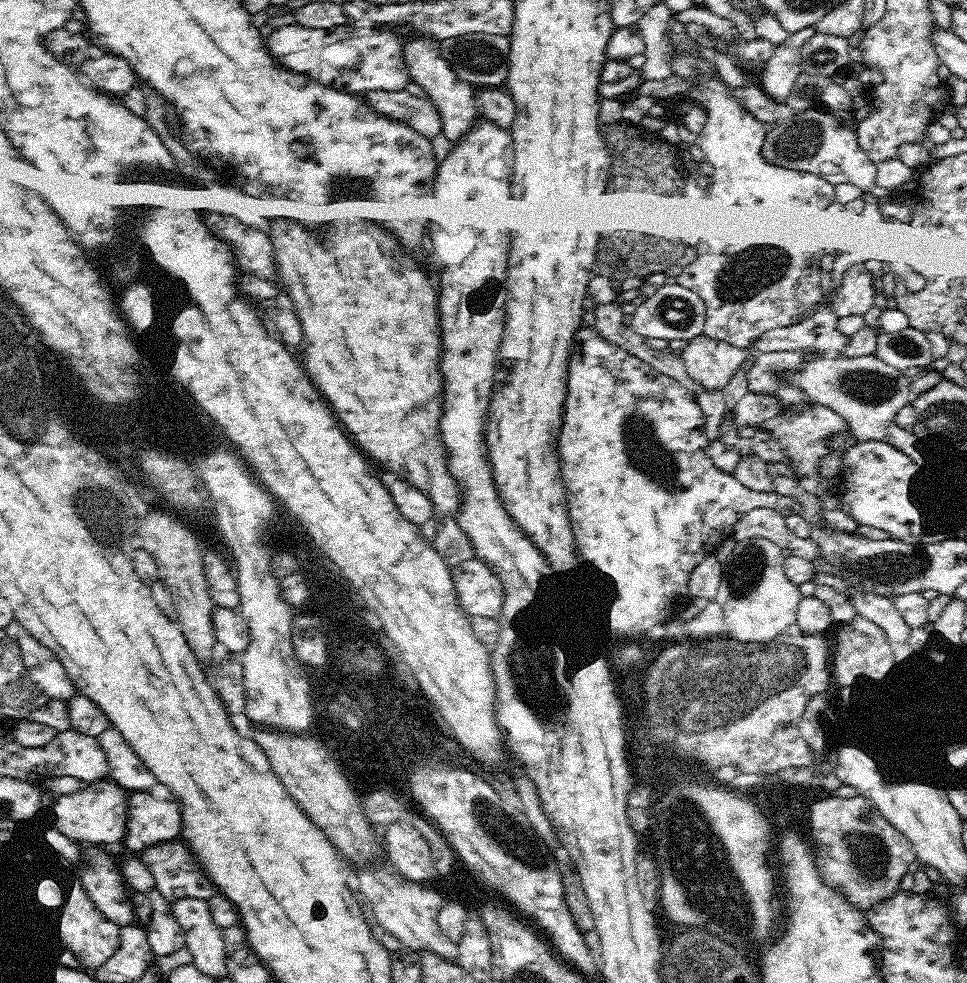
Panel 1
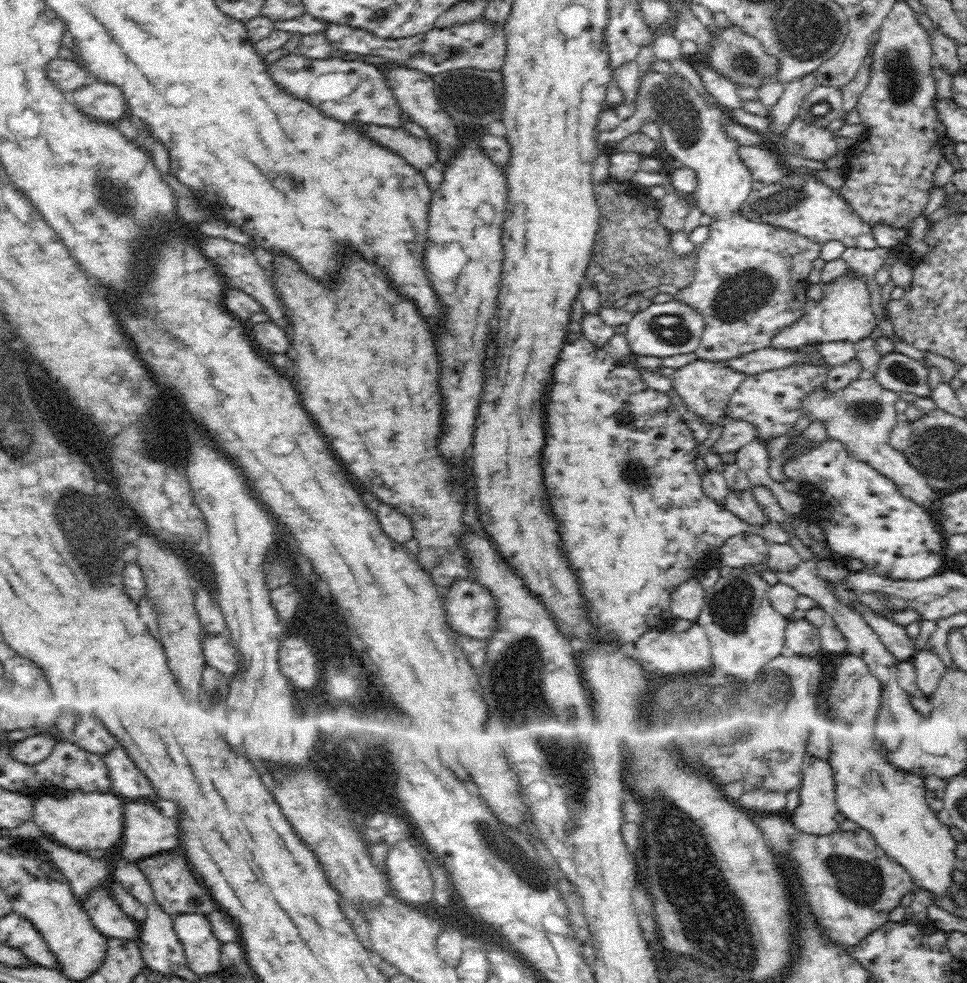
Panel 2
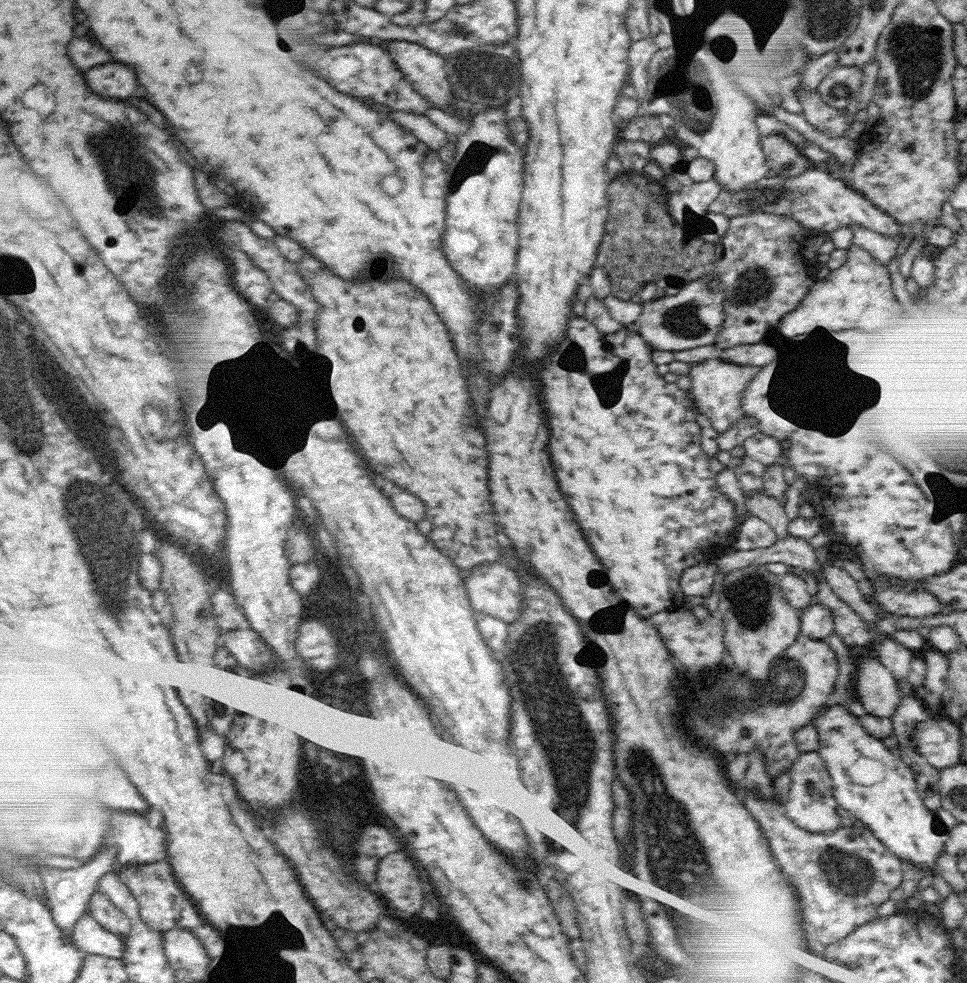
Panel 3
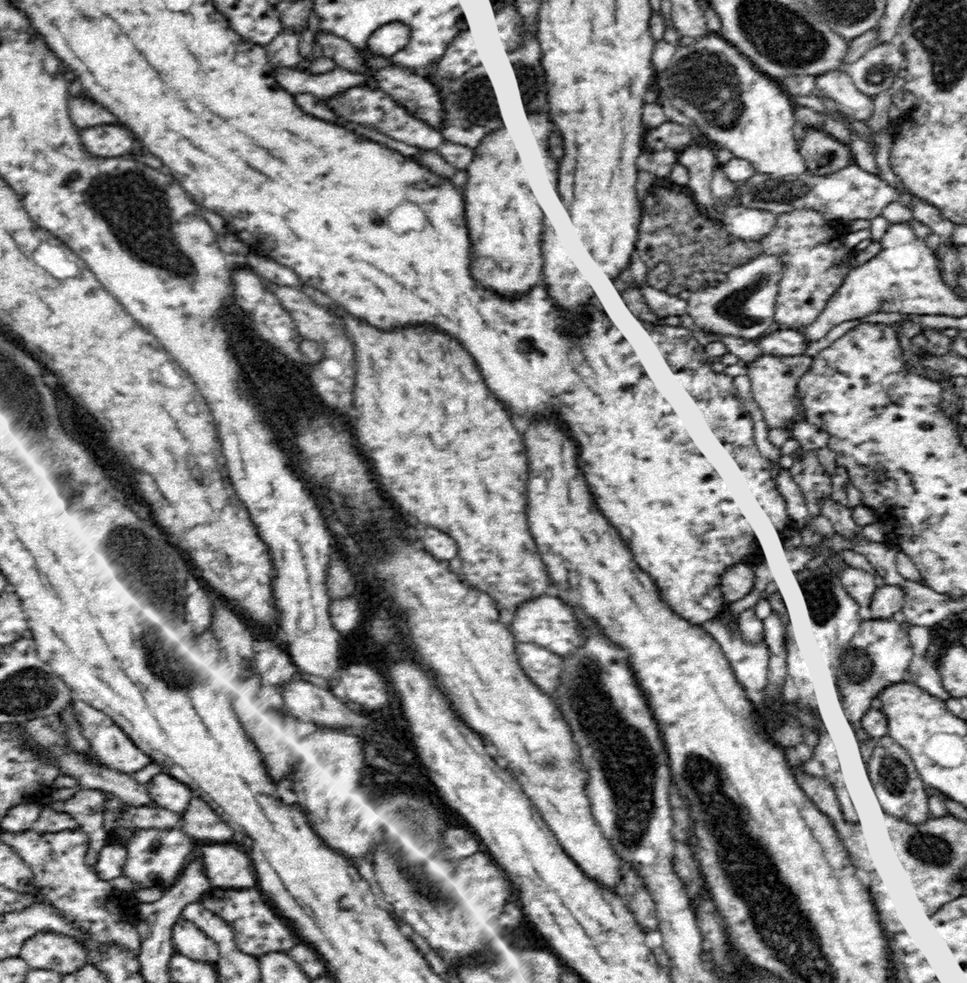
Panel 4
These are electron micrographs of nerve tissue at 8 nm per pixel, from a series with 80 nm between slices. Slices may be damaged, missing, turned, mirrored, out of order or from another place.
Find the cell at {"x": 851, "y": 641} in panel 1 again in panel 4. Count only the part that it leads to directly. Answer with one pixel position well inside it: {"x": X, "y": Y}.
{"x": 963, "y": 674}

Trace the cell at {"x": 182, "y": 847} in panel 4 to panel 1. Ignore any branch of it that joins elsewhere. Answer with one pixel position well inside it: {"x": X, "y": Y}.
{"x": 101, "y": 814}

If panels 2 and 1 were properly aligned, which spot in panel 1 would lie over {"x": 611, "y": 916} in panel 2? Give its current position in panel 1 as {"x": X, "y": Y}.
{"x": 614, "y": 896}

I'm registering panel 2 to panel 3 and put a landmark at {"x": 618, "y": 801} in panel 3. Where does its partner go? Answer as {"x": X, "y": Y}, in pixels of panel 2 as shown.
{"x": 624, "y": 809}

